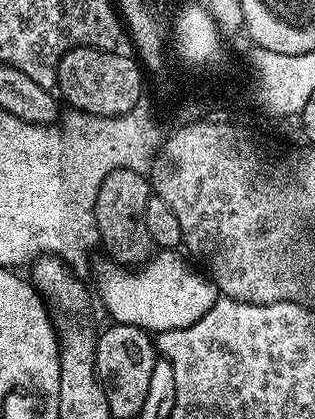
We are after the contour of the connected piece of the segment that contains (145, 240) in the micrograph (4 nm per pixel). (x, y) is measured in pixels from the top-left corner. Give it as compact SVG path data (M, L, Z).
M138 170L110 172L110 176L102 180L102 188L98 188L98 200L94 200L94 216L100 242L108 249L109 256L121 262L124 268L140 268L154 253L154 243L144 223L146 204L150 197L150 182L144 176Z

